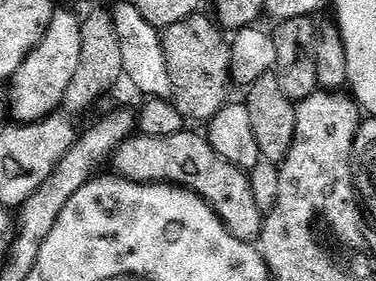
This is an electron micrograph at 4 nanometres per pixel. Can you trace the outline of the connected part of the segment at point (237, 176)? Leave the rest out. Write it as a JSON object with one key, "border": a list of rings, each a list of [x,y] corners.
{"border":[[[183,129],[172,137],[148,137],[141,133],[127,138],[126,142],[114,152],[112,164],[119,176],[123,179],[130,179],[133,183],[168,183],[171,185],[183,185],[192,187],[197,185],[203,199],[207,200],[215,213],[222,219],[222,224],[230,230],[237,239],[243,239],[246,243],[254,243],[261,236],[264,214],[256,205],[253,197],[253,187],[250,184],[250,175],[225,160],[220,153],[210,144],[205,134],[193,135],[190,129]]]}

